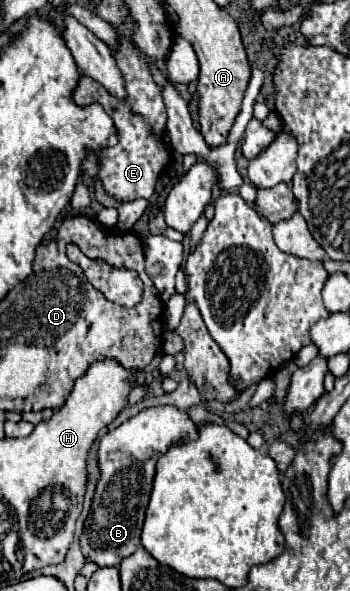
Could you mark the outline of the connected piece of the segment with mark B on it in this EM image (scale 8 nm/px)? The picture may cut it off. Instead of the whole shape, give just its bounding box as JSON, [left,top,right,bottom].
[81,404,199,568]

